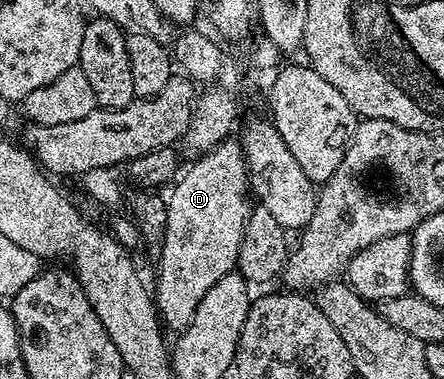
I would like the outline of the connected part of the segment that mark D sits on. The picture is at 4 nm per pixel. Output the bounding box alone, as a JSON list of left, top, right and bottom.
[152,141,252,332]

